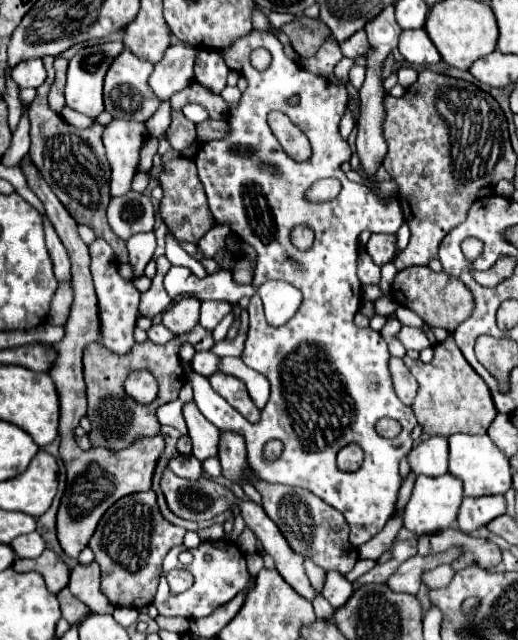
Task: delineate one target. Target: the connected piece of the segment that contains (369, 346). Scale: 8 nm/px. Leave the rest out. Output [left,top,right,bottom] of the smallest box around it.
[189,31,417,547]

